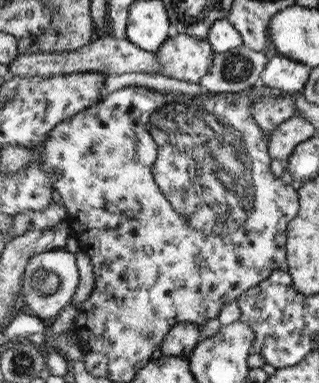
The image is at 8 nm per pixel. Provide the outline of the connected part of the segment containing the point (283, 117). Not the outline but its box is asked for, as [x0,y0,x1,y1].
[252,97,297,134]

